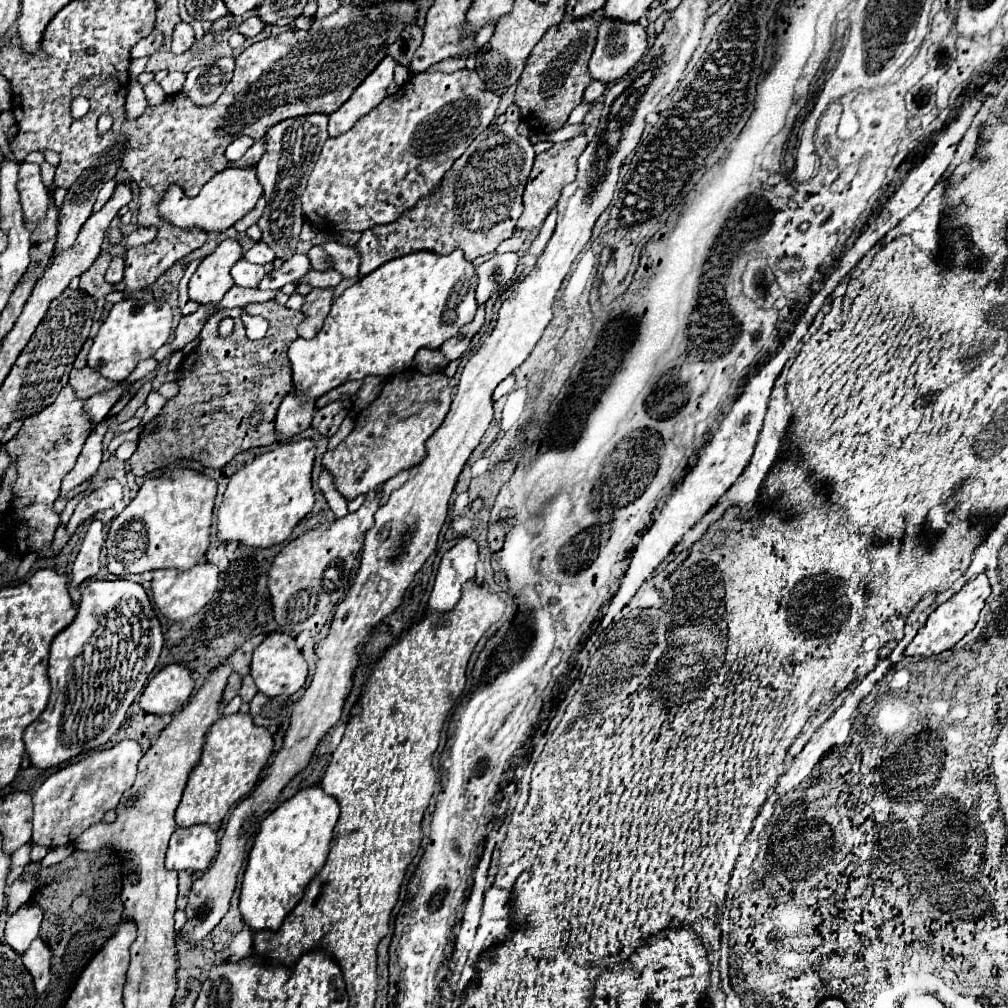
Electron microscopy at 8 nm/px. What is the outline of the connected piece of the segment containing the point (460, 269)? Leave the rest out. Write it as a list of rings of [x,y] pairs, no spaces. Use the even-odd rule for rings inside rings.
[[[418,250],[414,254],[400,256],[398,260],[382,264],[382,268],[376,268],[374,272],[366,274],[354,286],[350,286],[340,298],[334,300],[322,330],[314,338],[296,338],[290,344],[288,358],[292,364],[294,388],[302,392],[306,398],[316,400],[318,396],[348,380],[362,380],[368,374],[392,376],[394,372],[410,368],[416,350],[440,348],[466,322],[474,318],[474,312],[478,308],[474,276],[474,266],[468,260],[464,260],[462,250],[454,250],[446,256],[438,252]]]

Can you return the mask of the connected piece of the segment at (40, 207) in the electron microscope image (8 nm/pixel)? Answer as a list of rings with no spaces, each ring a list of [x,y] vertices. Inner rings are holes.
[[[28,162],[20,164],[18,192],[24,210],[24,220],[32,220],[32,222],[42,220],[48,208],[48,188],[42,184],[38,164],[28,164]]]

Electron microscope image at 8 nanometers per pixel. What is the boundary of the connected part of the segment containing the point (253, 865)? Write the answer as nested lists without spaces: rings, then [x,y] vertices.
[[[316,784],[316,786],[300,788],[292,798],[280,802],[278,808],[266,816],[266,820],[262,820],[260,830],[254,836],[254,844],[248,852],[246,870],[244,870],[242,888],[240,888],[240,912],[252,930],[264,930],[264,928],[278,930],[286,914],[298,904],[308,880],[312,880],[318,874],[318,870],[326,860],[326,852],[328,852],[334,824],[338,820],[338,812],[340,812],[340,806],[334,800],[334,796],[328,796]]]

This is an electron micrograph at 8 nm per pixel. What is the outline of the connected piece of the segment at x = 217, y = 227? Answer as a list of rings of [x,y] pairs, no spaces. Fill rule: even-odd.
[[[228,168],[218,172],[194,198],[188,198],[178,184],[170,184],[158,202],[158,214],[182,230],[198,228],[202,232],[222,232],[248,214],[260,196],[262,186],[258,184],[254,168]]]

